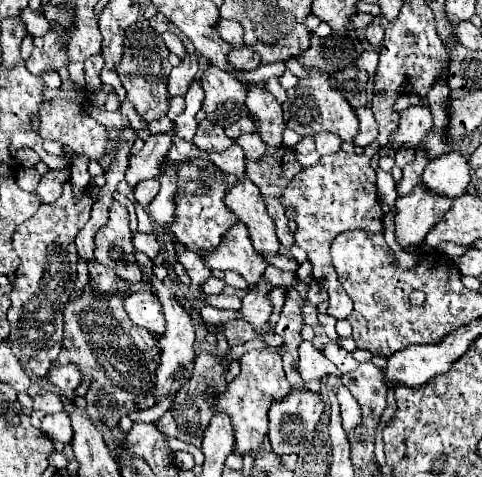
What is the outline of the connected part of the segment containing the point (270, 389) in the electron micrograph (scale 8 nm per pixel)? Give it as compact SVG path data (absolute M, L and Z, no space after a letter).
M264 348L264 350L250 350L240 358L240 374L228 384L228 390L220 394L220 398L214 404L216 412L228 412L234 426L234 440L236 440L236 452L256 452L256 448L262 446L266 432L268 432L268 410L272 406L272 400L278 402L290 394L290 384L284 376L282 368L282 356L276 352L276 348Z

